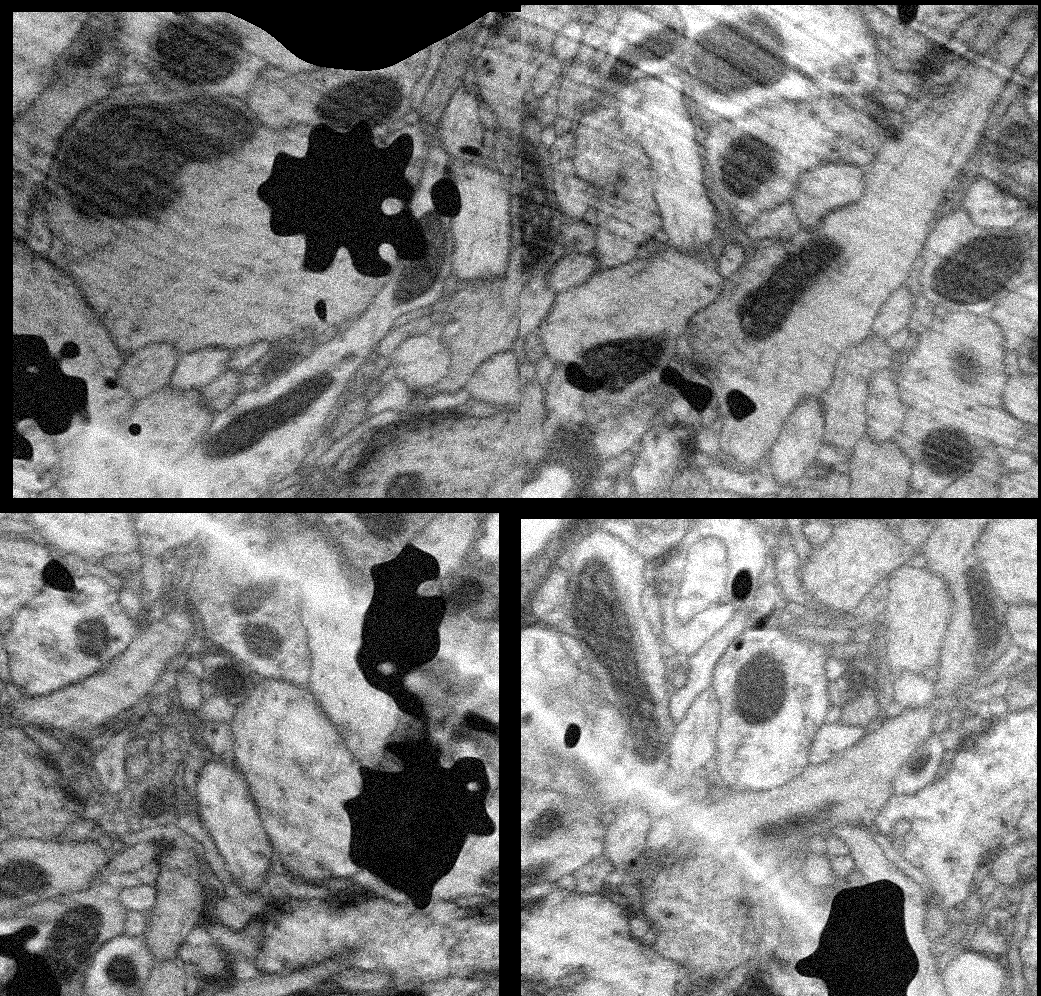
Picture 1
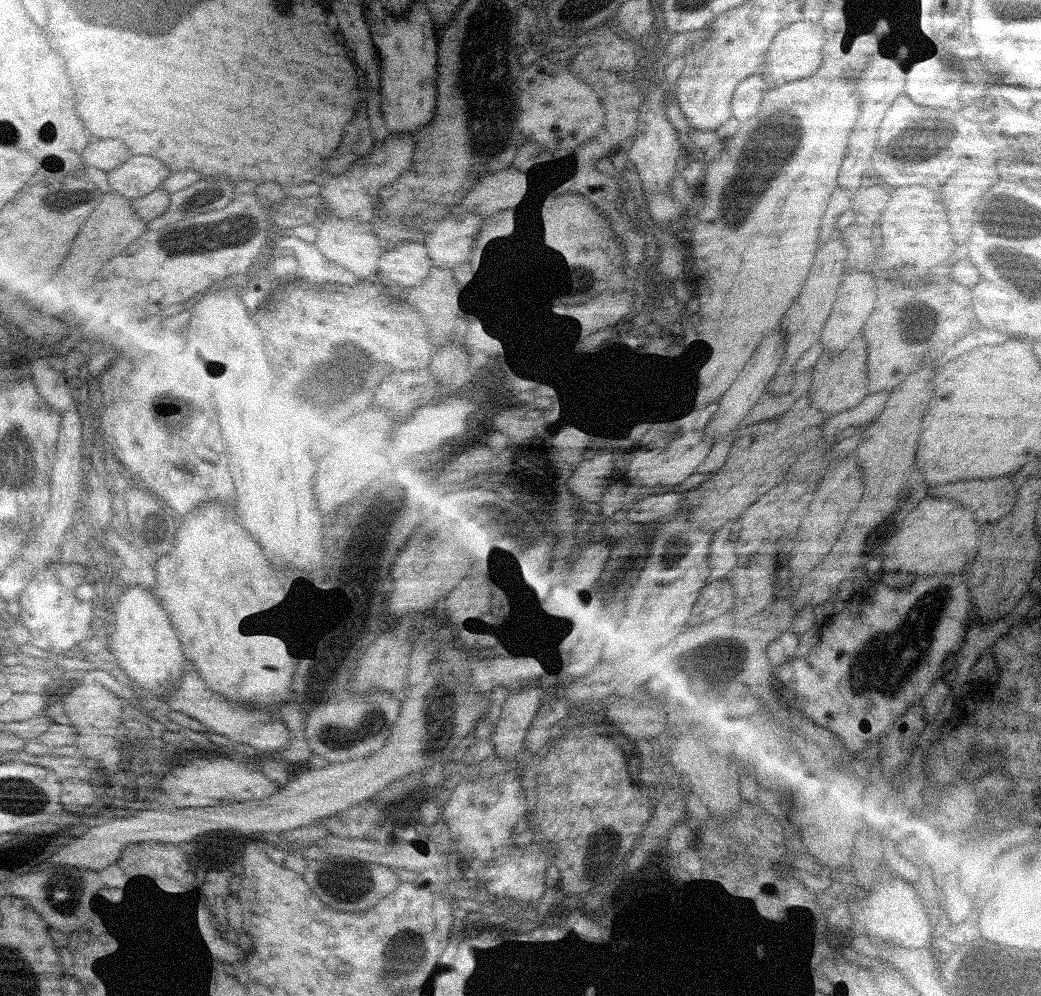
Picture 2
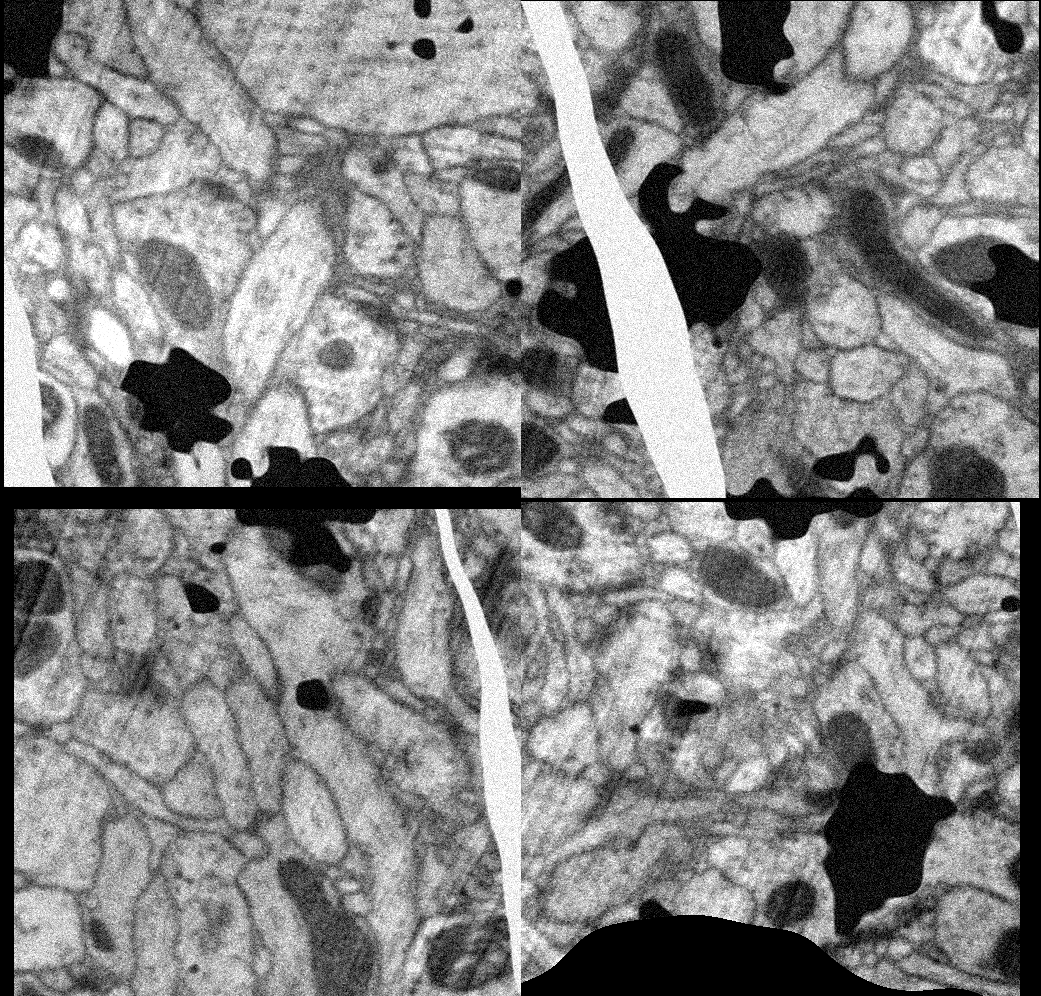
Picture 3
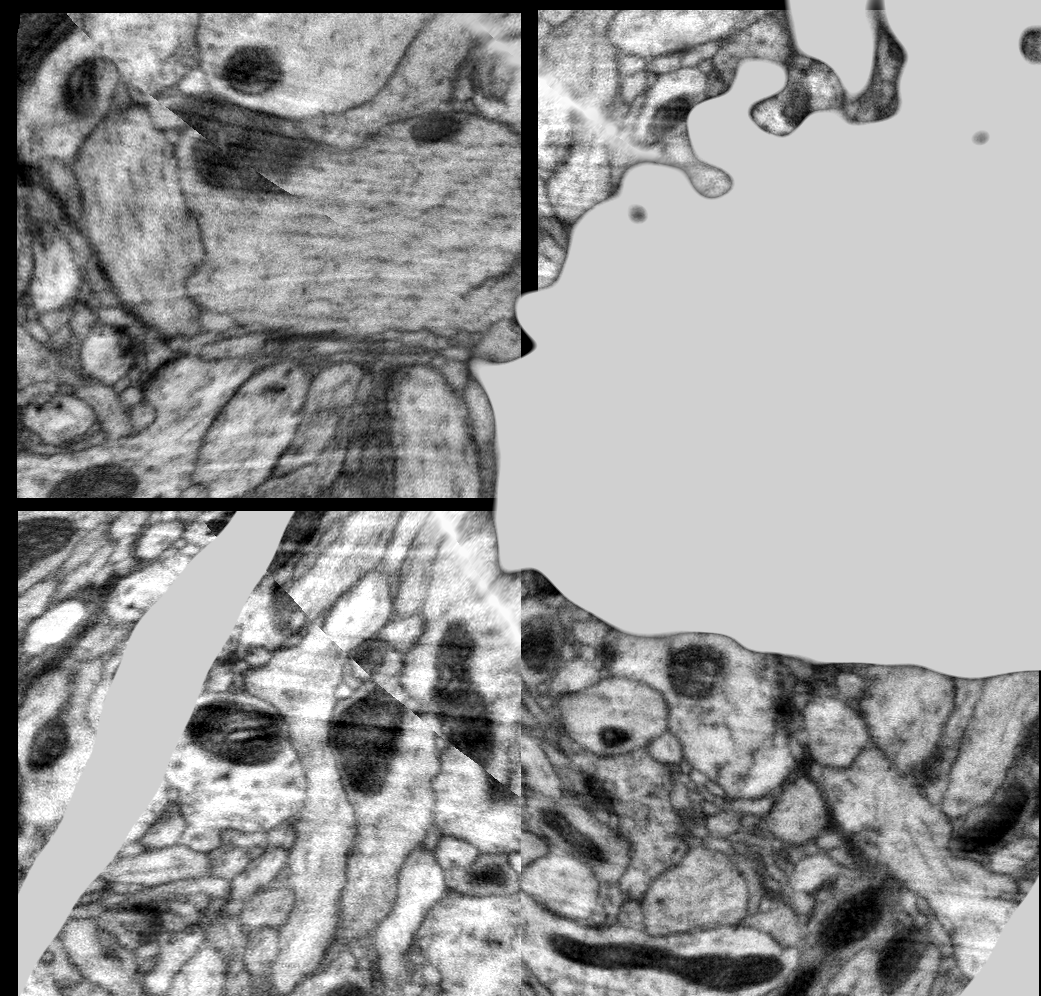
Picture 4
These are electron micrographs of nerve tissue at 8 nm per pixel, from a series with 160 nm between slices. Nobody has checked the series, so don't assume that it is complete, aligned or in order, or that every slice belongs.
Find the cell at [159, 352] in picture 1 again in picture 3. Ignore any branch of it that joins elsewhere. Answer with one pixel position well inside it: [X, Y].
[514, 129]

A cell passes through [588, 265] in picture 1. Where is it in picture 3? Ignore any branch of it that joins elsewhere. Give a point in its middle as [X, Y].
[138, 98]

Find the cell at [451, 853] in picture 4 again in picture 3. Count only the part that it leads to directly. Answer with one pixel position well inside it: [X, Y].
[754, 536]

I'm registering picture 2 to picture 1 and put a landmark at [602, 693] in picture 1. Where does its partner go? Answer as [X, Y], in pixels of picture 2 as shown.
[521, 540]

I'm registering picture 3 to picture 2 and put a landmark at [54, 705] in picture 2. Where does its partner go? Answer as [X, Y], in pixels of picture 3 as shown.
[956, 139]

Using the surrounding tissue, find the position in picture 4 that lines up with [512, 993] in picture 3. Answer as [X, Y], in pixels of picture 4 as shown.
[203, 765]

